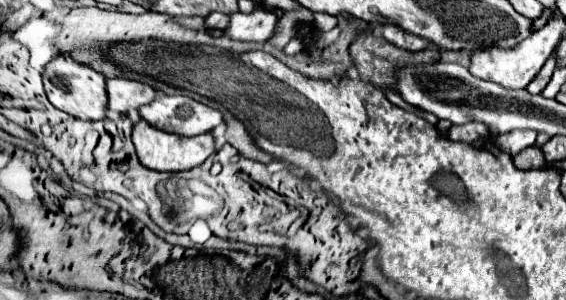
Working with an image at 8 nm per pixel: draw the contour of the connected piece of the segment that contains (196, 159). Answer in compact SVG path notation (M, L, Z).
M140 119L134 127L132 127L132 143L136 147L138 159L144 167L154 169L154 171L184 171L184 169L192 169L200 163L204 163L214 151L214 133L202 133L202 135L194 135L194 137L184 137L184 135L176 135L176 133L166 133L162 129L156 129L148 123L144 123L144 119Z

